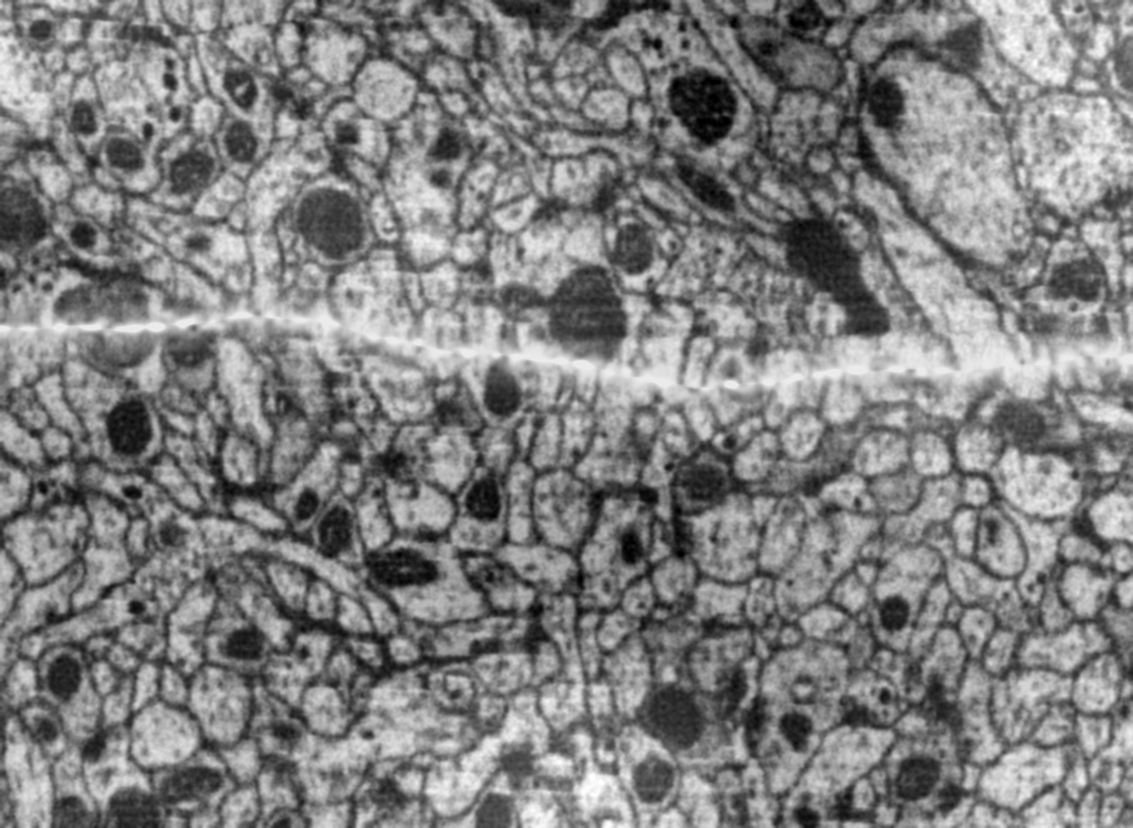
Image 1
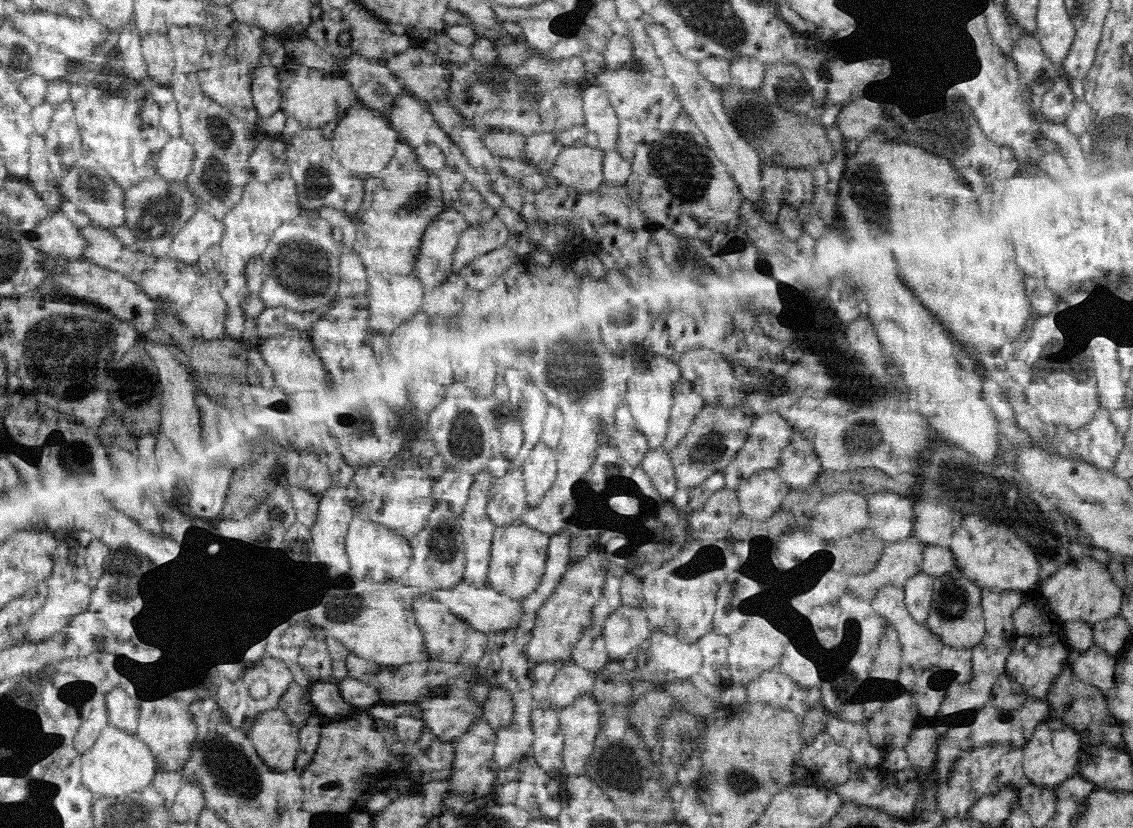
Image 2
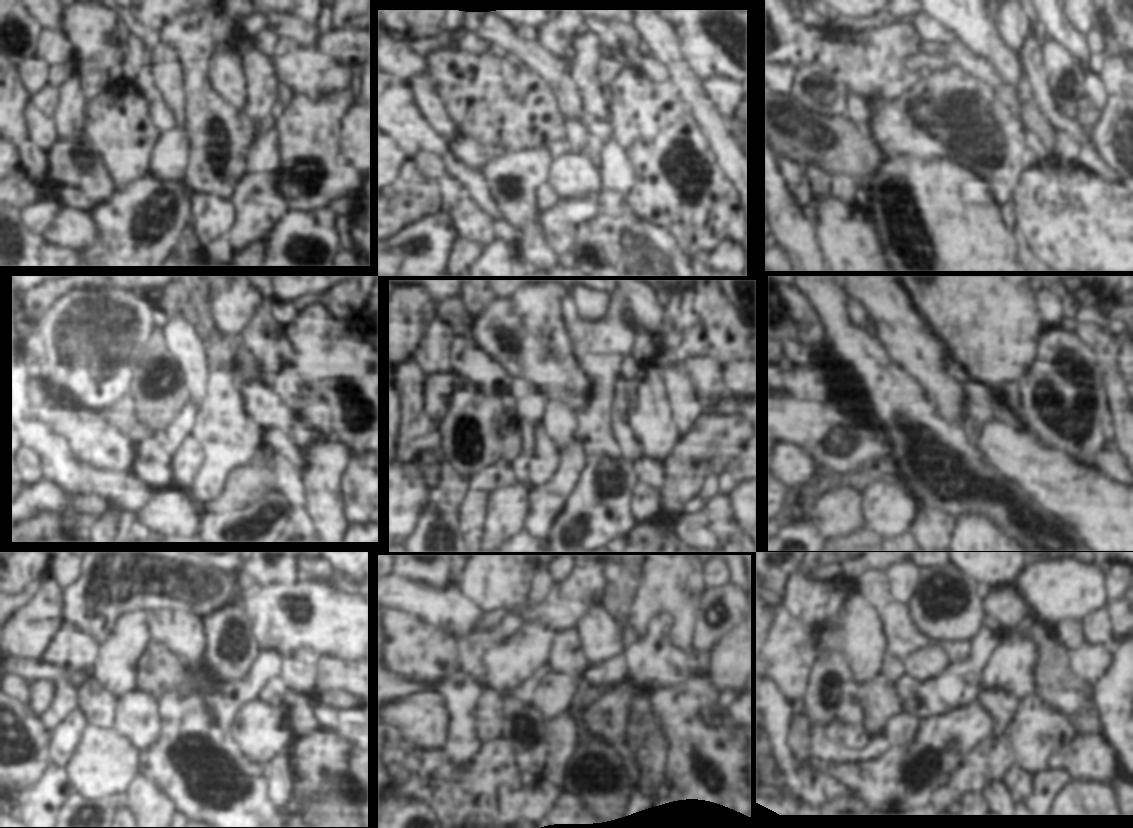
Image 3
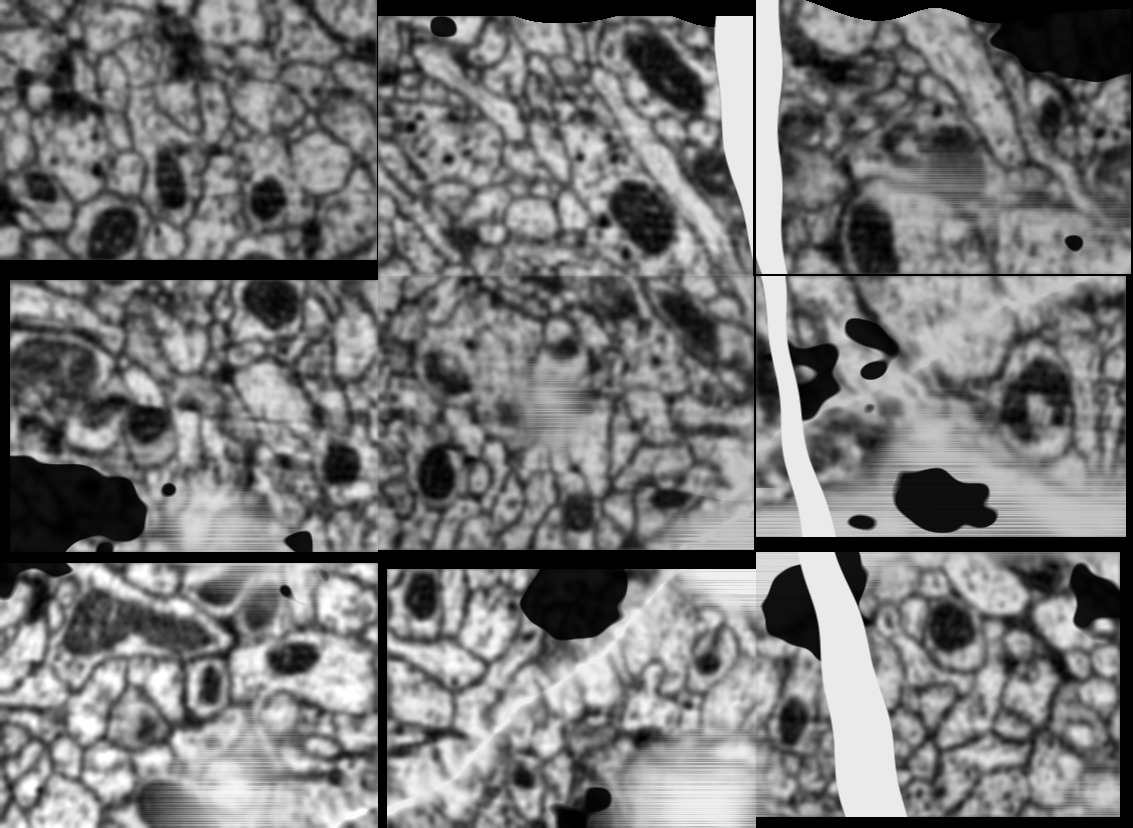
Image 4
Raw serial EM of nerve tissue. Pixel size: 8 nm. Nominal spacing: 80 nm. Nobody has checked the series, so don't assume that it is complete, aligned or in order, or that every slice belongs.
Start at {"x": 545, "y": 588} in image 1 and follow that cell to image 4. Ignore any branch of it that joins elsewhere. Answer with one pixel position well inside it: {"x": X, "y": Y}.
{"x": 444, "y": 661}

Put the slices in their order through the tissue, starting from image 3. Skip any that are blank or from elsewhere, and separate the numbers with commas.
3, 4, 2, 1

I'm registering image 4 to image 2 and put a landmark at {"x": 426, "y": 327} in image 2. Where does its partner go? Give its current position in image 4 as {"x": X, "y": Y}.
{"x": 382, "y": 354}

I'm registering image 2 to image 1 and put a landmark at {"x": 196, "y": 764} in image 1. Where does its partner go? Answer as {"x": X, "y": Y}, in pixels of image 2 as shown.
{"x": 143, "y": 795}

